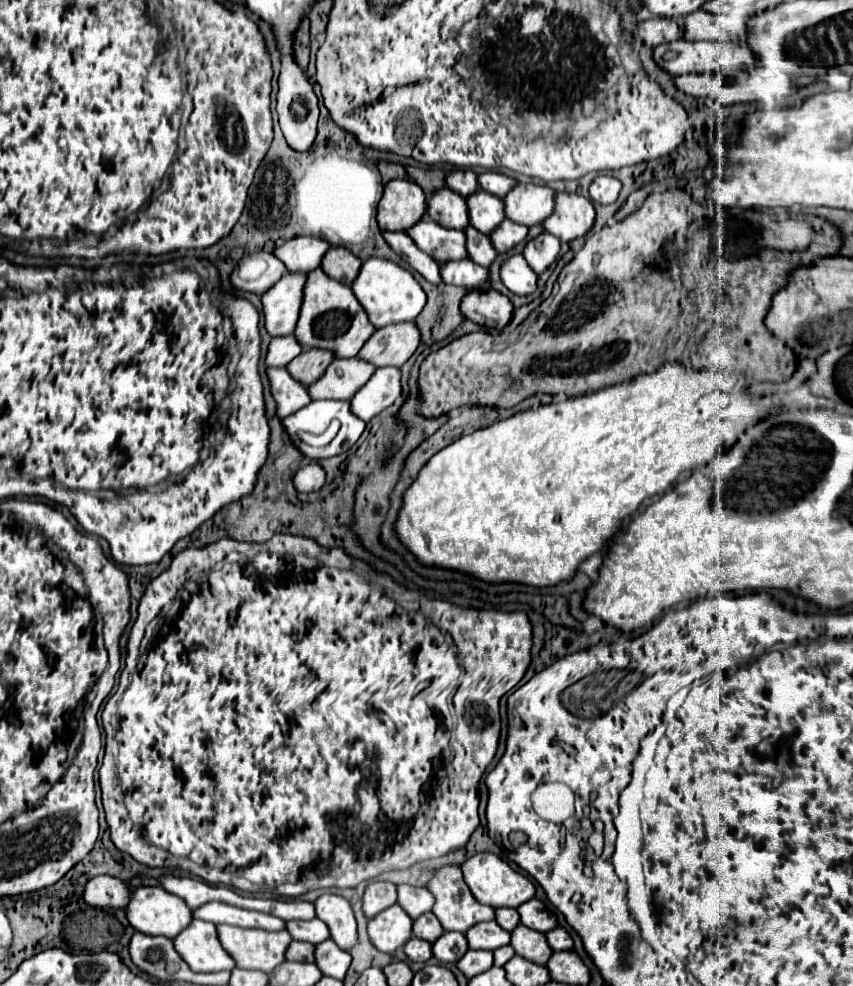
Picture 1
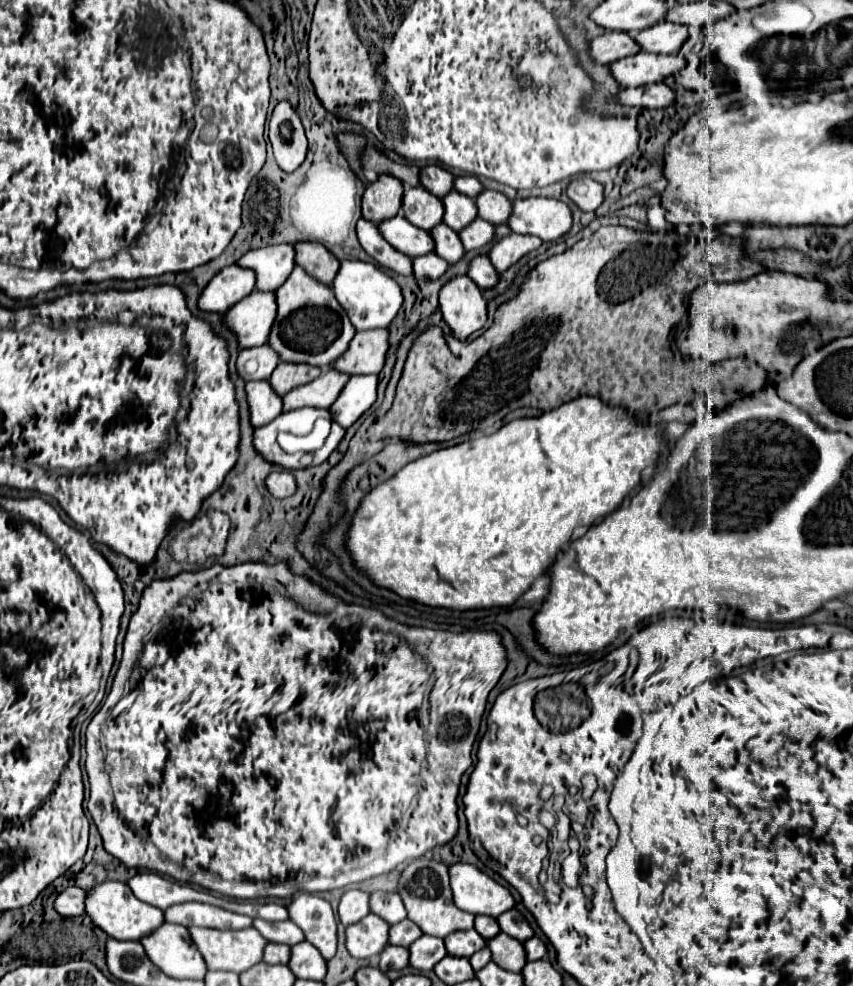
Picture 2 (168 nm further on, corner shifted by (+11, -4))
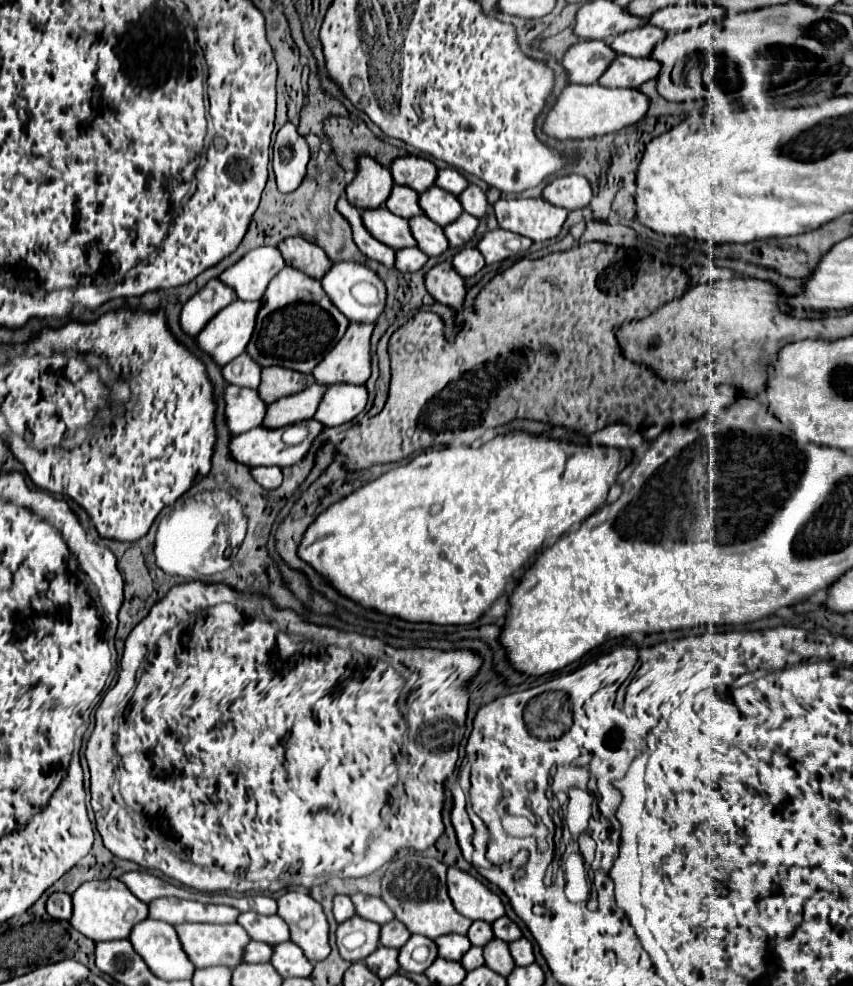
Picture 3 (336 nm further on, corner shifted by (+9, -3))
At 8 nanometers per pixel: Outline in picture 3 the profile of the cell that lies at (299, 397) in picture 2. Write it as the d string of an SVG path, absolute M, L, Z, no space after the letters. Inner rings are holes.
M313 384L299 394L285 396L285 398L269 404L263 426L281 428L281 426L289 426L289 424L313 418L317 404L321 404L321 396L325 394L325 390L327 390L327 386Z

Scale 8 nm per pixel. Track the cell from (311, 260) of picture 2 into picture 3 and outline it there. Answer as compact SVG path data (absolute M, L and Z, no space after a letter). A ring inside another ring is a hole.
M301 236L287 238L277 248L281 250L287 266L301 270L315 280L321 280L329 272L329 268L333 266L333 262L329 260L329 256L325 254L323 248L319 248L313 242L307 242Z

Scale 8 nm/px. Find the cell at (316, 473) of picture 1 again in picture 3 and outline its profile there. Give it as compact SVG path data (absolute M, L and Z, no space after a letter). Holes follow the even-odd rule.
M265 466L265 468L253 468L253 478L265 488L265 490L273 490L279 488L283 482L283 474L281 468L273 468L273 466Z

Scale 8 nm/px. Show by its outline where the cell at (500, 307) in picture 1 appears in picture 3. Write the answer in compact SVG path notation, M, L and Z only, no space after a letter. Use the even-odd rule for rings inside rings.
M449 262L437 264L433 270L427 272L425 276L425 286L429 290L429 294L439 302L445 304L447 308L451 308L457 314L457 320L453 324L455 332L461 332L463 328L463 316L461 316L461 308L465 302L465 280L455 272L455 268Z

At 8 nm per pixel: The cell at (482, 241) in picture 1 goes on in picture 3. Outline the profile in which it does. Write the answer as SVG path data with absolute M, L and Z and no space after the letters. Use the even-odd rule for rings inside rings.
M427 216L409 218L409 226L413 232L413 238L417 240L417 246L427 256L441 256L449 248L449 240L445 240L443 228L433 220L429 220Z

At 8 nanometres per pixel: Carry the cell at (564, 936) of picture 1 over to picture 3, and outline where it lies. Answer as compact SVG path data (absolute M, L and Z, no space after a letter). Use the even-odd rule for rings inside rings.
M519 938L519 940L511 942L509 948L511 948L511 956L513 956L513 960L515 960L517 966L527 966L527 964L533 964L535 962L531 940Z

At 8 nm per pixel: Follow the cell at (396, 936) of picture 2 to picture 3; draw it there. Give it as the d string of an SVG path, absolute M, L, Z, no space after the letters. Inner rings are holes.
M391 920L381 926L381 944L389 948L401 948L409 940L409 930L399 920Z

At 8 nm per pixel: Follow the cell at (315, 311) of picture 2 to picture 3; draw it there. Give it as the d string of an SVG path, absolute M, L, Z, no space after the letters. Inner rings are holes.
M285 266L279 276L267 286L257 314L255 334L247 346L247 352L261 366L285 366L303 374L309 374L327 352L333 350L337 340L347 332L349 320L329 300L321 282Z

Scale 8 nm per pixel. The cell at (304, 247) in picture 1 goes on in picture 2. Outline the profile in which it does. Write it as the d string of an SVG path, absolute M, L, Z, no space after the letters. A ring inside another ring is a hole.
M269 245L245 253L239 267L255 271L255 291L275 291L295 267L293 245Z

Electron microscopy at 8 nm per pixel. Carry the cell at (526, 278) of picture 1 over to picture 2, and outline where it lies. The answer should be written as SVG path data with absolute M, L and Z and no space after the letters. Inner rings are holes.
M477 255L475 259L471 259L469 263L469 271L467 271L467 277L471 277L479 289L489 289L497 283L499 275L495 271L495 267L491 265L489 257L487 255Z

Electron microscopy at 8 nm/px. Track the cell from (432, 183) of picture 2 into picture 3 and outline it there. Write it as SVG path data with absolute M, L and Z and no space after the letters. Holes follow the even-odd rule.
M415 156L397 158L391 164L391 174L393 174L395 184L409 186L409 188L417 190L419 194L429 190L431 186L435 186L437 172L439 170L437 170L437 166L431 160L415 158Z

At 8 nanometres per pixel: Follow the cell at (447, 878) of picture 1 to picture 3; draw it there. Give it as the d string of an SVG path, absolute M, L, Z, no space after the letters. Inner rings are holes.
M403 852L387 866L387 872L381 880L381 898L395 912L395 918L401 920L411 934L423 934L435 940L437 936L451 932L467 934L469 926L473 924L469 918L461 916L453 908L453 902L447 896L445 872L447 866L443 862L423 856L419 852Z

